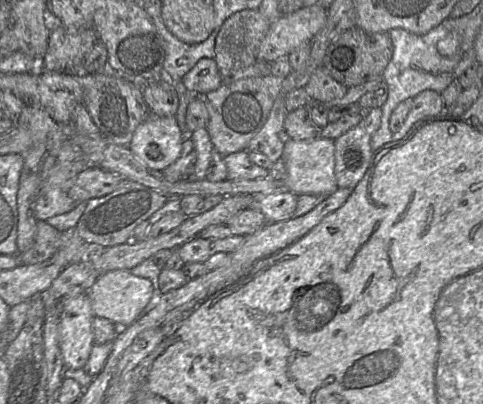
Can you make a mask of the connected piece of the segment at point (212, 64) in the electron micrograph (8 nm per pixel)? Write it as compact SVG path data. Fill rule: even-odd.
M203 58L182 78L191 96L203 97L221 85L221 74L214 59Z

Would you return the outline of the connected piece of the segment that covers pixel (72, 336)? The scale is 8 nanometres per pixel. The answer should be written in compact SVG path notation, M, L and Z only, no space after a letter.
M88 294L71 299L58 320L59 343L65 368L85 367L94 345L92 321L94 318Z

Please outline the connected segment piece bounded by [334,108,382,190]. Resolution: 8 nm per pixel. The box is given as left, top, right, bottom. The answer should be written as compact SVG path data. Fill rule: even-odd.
M381 108L363 111L361 121L334 140L334 173L339 188L351 190L370 166L372 135L381 123Z

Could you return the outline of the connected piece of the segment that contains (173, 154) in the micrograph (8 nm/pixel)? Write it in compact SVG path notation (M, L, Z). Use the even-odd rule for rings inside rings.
M149 113L136 128L128 148L147 168L162 172L178 159L183 143L175 116Z

